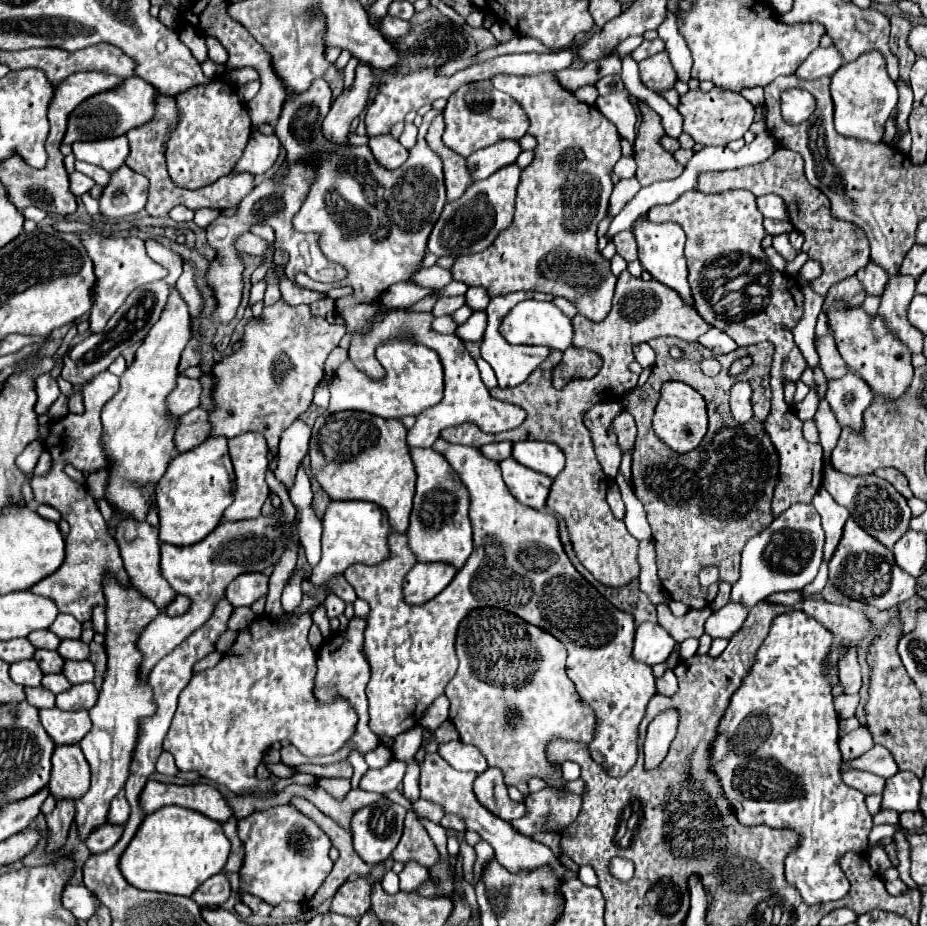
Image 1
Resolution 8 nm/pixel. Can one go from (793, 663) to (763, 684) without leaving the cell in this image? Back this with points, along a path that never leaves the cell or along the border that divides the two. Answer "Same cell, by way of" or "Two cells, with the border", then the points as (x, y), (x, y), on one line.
Same cell, by way of (779, 665)

